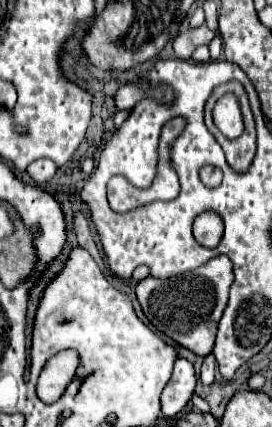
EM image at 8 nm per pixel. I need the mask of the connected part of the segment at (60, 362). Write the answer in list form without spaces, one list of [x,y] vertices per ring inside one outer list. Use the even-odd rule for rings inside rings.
[[[61,351],[53,359],[49,359],[38,379],[38,397],[47,404],[56,402],[71,381],[77,365],[79,357],[75,351]]]

